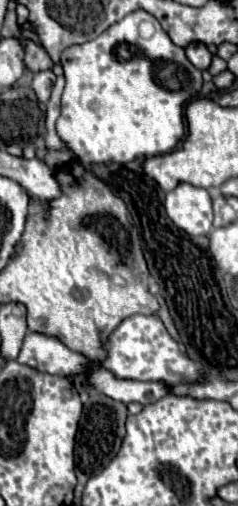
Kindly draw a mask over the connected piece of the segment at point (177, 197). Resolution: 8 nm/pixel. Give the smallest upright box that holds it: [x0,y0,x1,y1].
[166,183,212,235]

